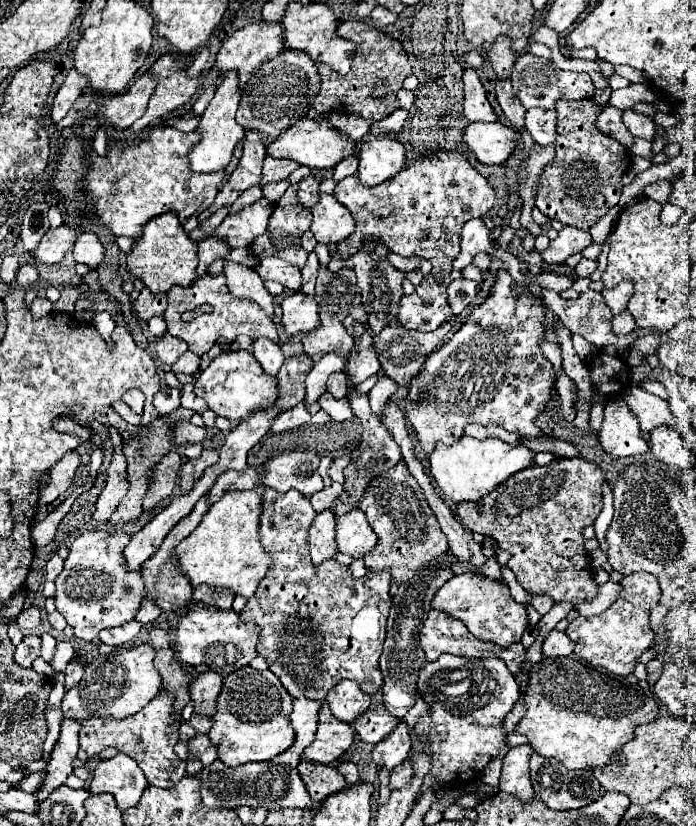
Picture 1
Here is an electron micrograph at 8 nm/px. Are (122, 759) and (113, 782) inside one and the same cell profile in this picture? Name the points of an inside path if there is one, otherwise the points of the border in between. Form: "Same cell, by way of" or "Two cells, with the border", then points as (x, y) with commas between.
Same cell, by way of (121, 771)

